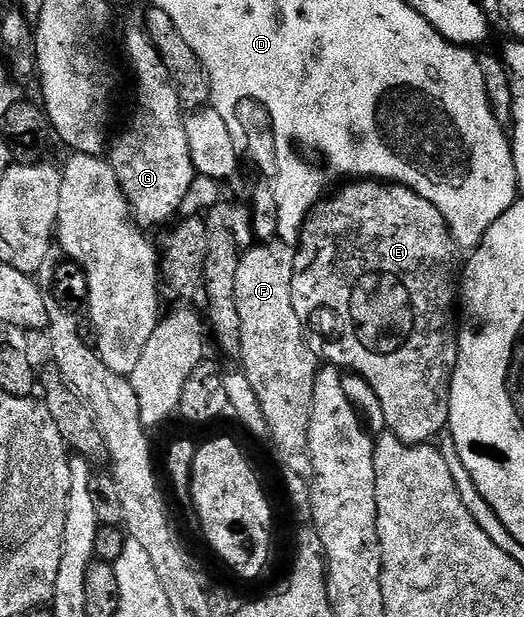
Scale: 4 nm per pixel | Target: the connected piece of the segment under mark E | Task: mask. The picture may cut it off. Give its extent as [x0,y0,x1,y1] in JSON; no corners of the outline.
[293,179,459,445]

